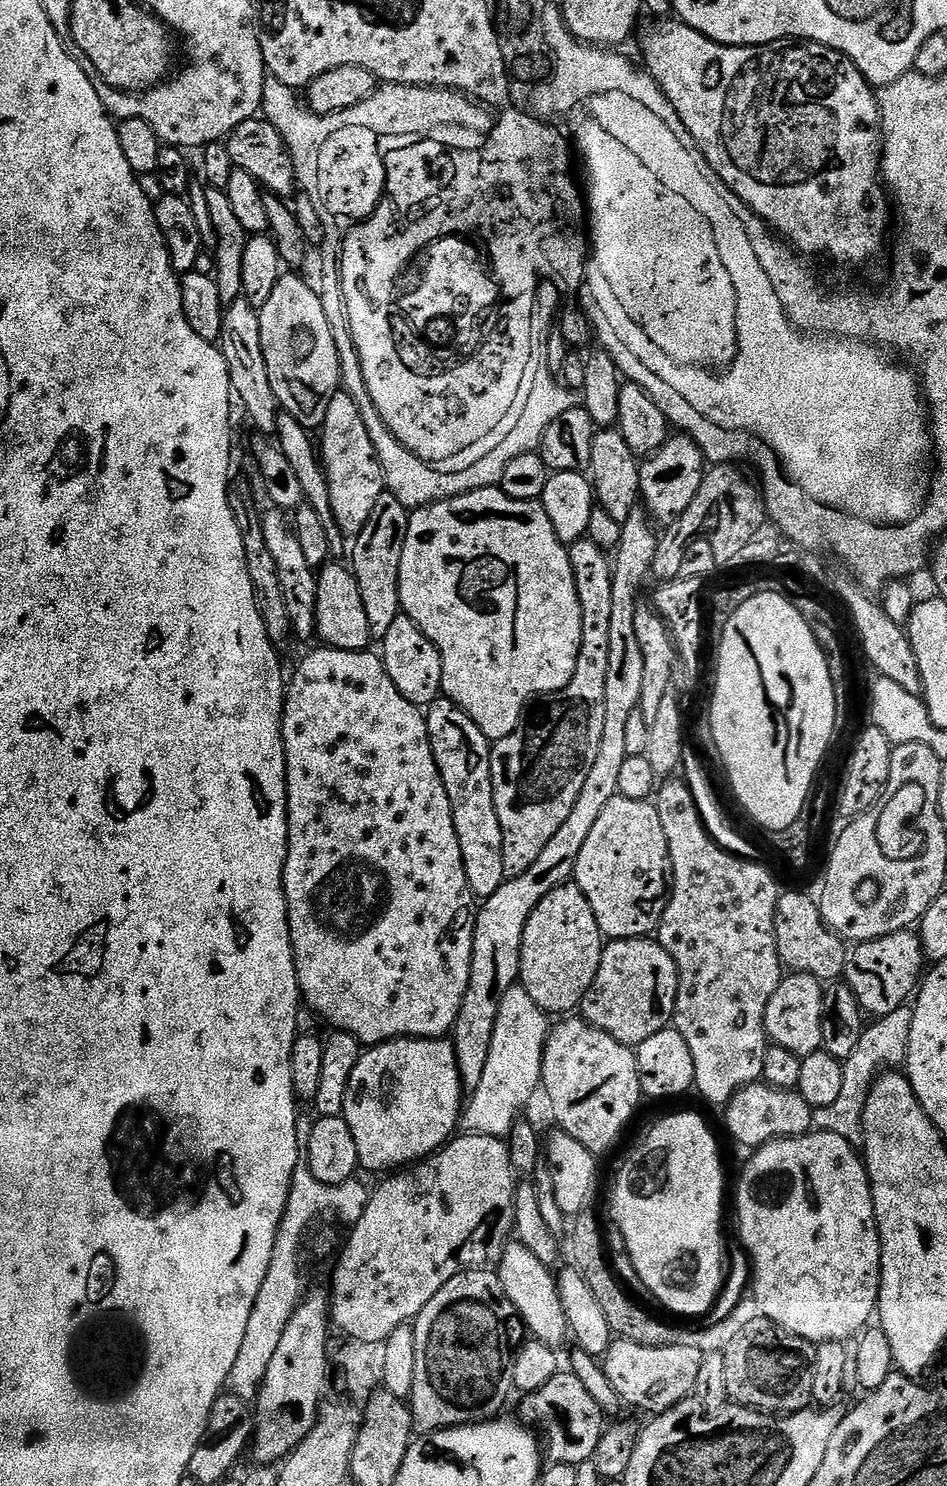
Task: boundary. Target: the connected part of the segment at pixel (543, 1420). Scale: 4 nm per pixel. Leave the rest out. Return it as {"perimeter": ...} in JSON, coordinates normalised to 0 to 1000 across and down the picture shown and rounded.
{"perimeter":[[[604,923],[587,923],[585,927],[577,930],[577,933],[566,937],[556,937],[554,942],[558,943],[553,945],[552,955],[568,962],[573,976],[582,985],[609,986],[624,983],[627,976],[631,976],[631,970],[636,970],[640,951]]]}

